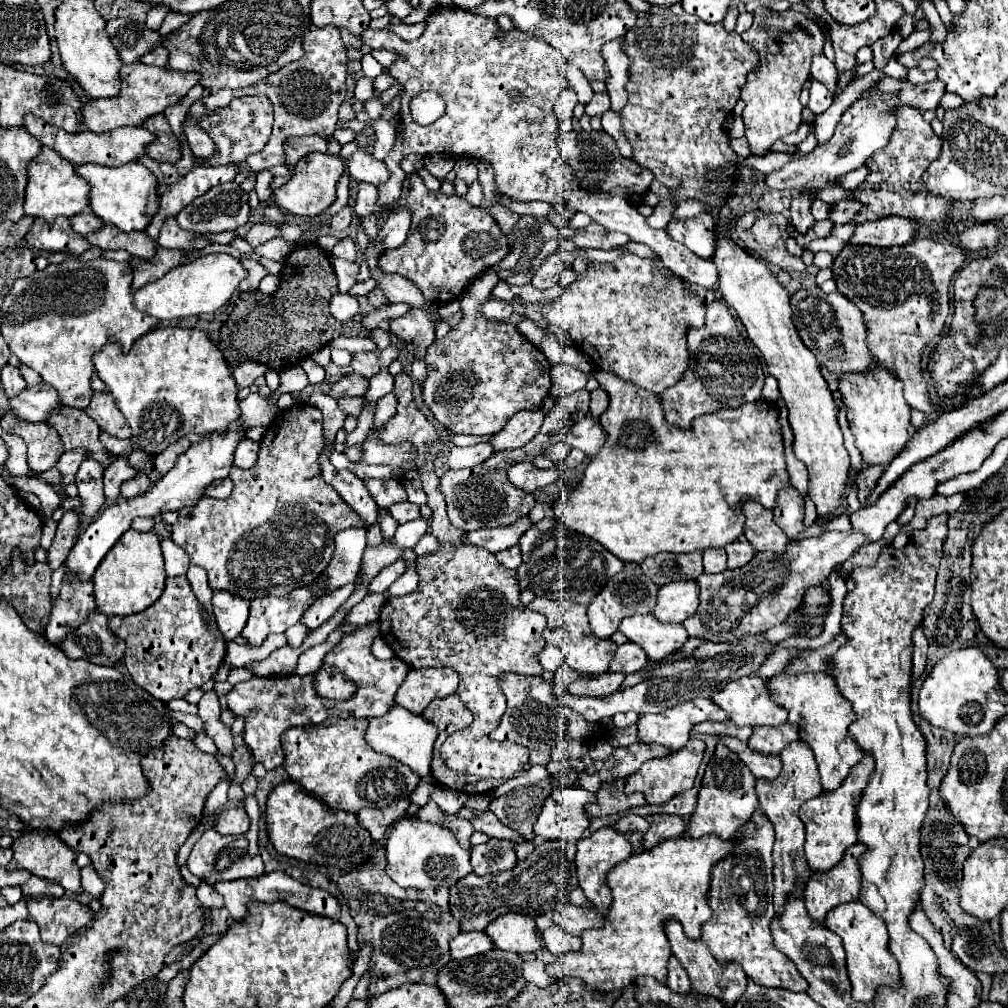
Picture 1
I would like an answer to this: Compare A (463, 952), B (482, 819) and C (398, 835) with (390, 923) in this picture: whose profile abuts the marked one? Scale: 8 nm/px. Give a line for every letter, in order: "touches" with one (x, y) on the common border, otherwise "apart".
A: touches (449, 945)
B: apart
C: touches (401, 885)

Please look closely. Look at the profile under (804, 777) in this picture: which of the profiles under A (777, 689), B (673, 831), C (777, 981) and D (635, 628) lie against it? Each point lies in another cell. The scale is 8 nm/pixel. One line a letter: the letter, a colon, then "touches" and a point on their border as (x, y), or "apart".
A: touches (815, 760)
B: apart
C: touches (771, 857)
D: apart

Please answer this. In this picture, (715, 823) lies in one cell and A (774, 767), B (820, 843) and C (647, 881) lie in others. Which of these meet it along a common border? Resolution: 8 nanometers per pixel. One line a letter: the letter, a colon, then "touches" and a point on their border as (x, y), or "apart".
A: touches (740, 758)
B: apart
C: touches (709, 833)

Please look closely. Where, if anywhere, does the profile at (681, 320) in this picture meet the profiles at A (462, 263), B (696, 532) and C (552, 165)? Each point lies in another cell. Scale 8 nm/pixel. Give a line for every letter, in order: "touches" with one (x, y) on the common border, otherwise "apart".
A: apart
B: touches (626, 379)
C: touches (669, 270)

